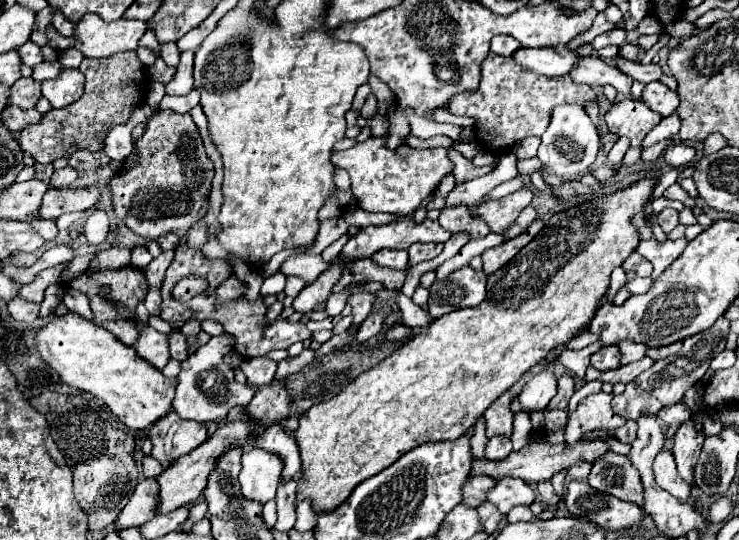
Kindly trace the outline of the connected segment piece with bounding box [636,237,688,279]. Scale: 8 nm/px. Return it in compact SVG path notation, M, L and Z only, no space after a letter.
M682 237L678 241L656 241L656 239L650 239L650 241L642 241L636 247L636 253L642 255L644 259L648 259L654 265L652 279L656 279L674 259L680 257L680 253L686 249L686 245L688 245L686 237Z

